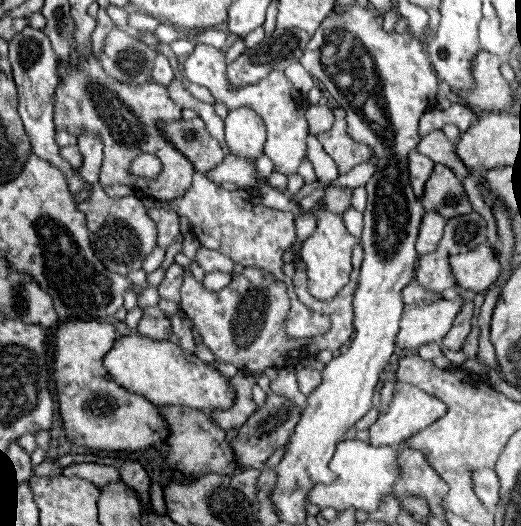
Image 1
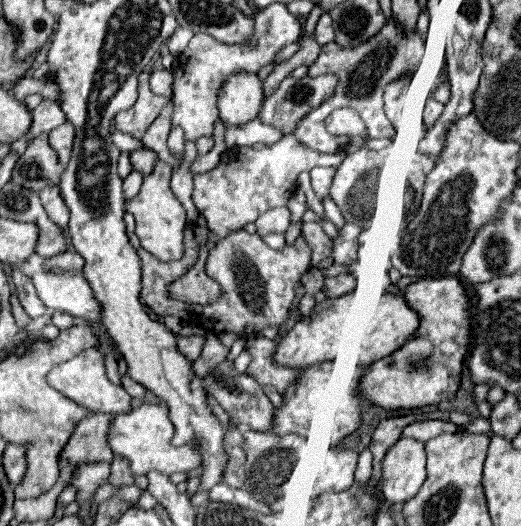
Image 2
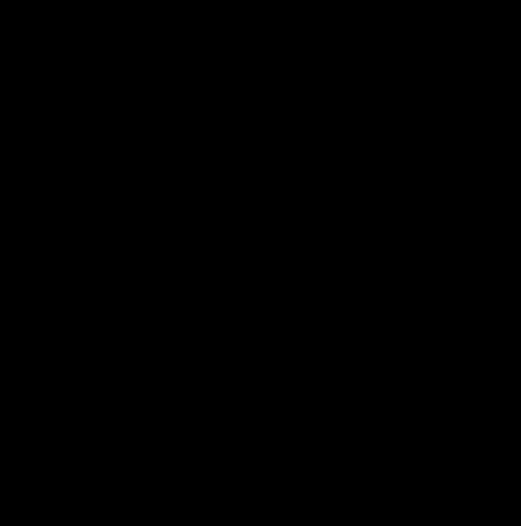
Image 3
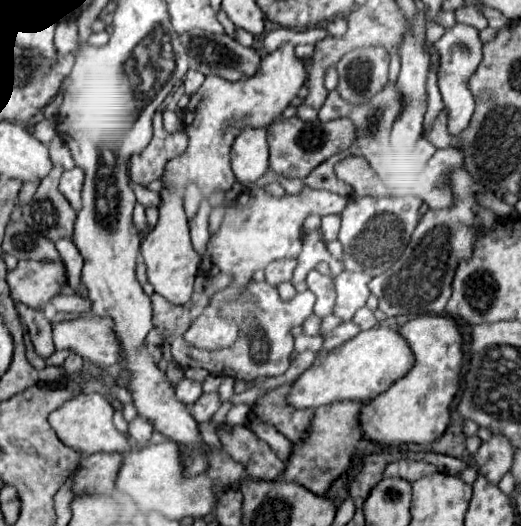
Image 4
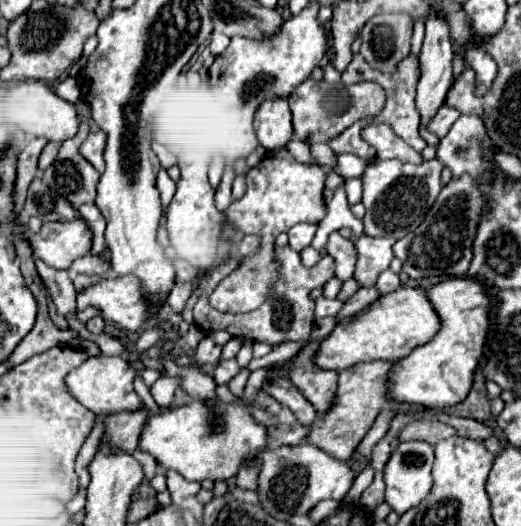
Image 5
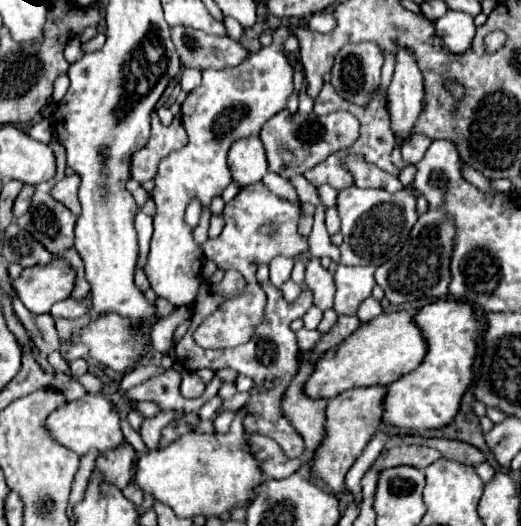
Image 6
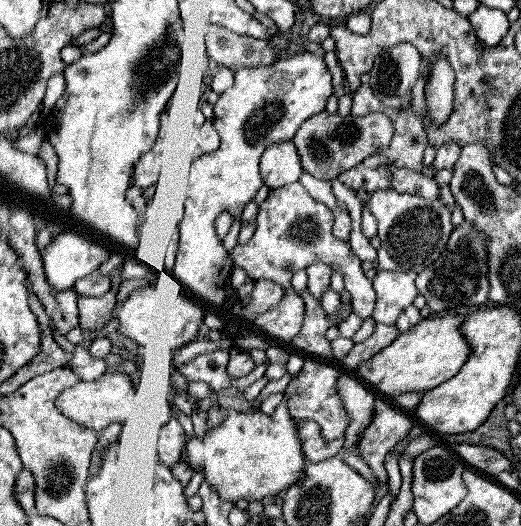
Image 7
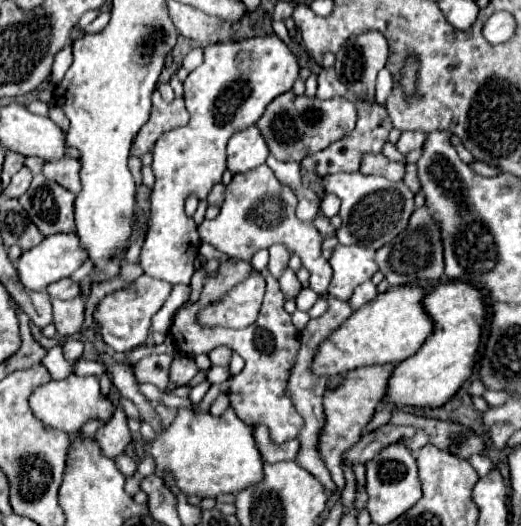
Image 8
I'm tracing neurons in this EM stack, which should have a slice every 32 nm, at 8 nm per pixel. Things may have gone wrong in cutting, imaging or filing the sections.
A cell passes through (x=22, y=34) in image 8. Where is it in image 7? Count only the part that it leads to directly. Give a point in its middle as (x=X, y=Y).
(x=8, y=85)

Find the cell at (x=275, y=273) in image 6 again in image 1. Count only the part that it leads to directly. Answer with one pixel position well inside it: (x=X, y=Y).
(x=209, y=261)

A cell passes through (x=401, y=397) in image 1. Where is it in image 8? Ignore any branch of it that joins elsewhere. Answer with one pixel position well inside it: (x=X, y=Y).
(x=68, y=404)

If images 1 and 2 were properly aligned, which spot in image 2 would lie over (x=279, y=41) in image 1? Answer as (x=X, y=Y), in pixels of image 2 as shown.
(x=199, y=4)

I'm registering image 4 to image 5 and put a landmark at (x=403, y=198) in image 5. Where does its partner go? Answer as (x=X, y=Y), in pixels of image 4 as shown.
(x=380, y=234)

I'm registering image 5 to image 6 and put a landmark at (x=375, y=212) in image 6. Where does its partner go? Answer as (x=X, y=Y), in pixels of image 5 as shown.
(x=399, y=185)

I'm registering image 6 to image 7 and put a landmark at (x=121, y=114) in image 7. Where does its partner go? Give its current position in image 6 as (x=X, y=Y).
(x=118, y=111)

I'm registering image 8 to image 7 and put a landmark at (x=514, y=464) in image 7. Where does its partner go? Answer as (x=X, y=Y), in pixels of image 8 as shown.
(x=485, y=444)

